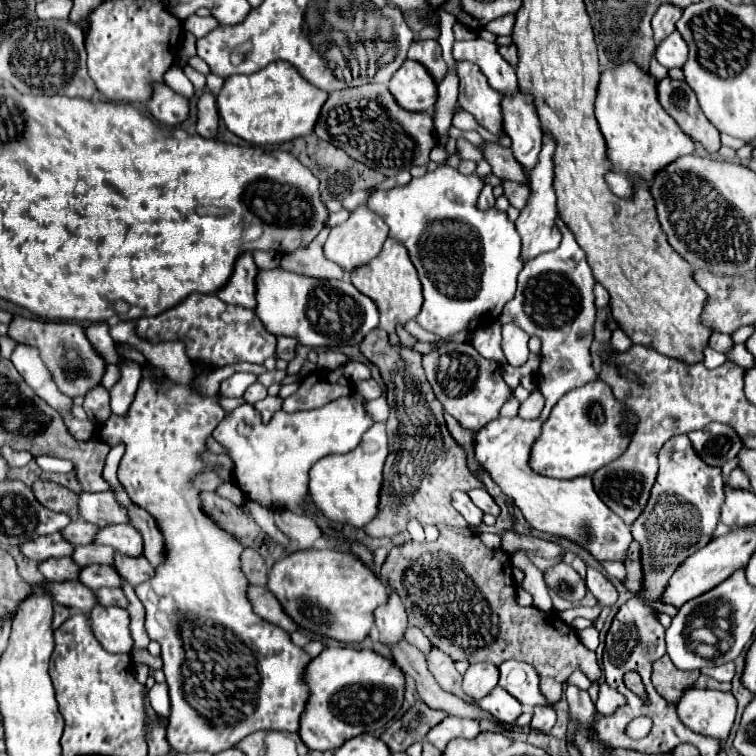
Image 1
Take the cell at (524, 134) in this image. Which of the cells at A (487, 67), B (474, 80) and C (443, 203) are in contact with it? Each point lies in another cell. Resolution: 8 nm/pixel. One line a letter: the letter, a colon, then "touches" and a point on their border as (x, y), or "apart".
A: touches (510, 97)
B: touches (502, 115)
C: apart

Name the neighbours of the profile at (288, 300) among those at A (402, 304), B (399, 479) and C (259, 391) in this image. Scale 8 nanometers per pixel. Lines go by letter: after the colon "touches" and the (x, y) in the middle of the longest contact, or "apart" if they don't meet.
A: touches (366, 296)
B: touches (367, 333)
C: apart

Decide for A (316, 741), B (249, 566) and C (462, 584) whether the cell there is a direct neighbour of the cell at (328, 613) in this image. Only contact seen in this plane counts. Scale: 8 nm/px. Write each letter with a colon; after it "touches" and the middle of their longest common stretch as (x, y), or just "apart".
A: touches (347, 645)
B: touches (267, 577)
C: touches (383, 579)

